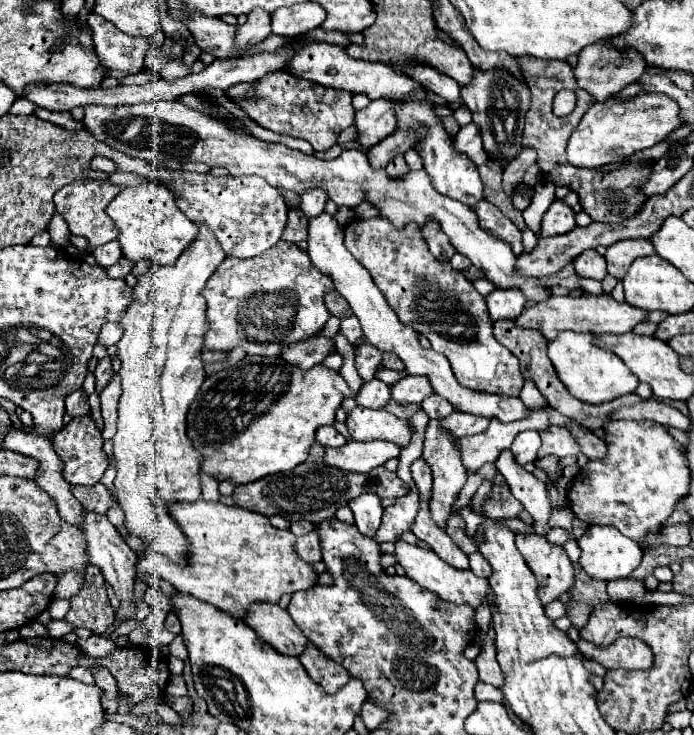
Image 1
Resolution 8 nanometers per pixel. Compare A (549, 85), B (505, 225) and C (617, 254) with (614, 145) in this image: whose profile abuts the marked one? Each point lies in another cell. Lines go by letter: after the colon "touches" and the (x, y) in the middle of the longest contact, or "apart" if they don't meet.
A: touches (566, 151)
B: apart
C: apart

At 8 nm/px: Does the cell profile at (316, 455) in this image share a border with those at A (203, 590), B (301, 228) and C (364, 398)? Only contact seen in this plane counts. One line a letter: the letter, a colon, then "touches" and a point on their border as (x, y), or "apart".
A: touches (253, 511)
B: apart
C: apart

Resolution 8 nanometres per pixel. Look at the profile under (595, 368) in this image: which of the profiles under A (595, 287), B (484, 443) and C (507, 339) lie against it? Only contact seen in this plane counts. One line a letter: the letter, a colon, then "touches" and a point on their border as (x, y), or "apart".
A: apart
B: apart
C: touches (569, 391)

